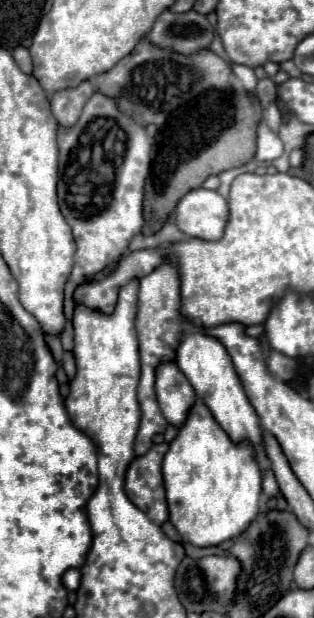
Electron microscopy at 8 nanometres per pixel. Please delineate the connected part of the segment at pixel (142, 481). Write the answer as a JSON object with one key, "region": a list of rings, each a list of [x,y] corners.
{"region":[[[154,444],[148,454],[138,456],[126,470],[124,490],[130,502],[148,514],[156,524],[168,520],[168,504],[164,498],[164,482],[160,474],[160,462],[168,450],[168,444]]]}

